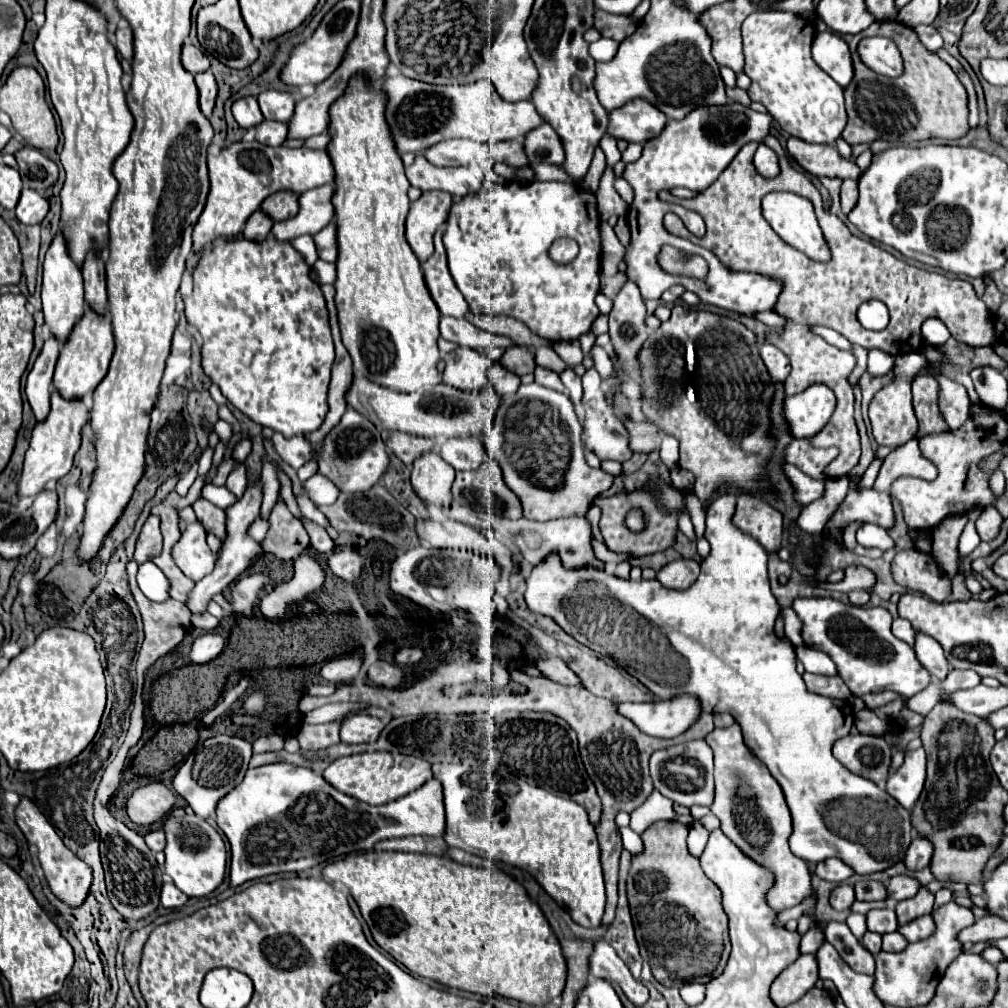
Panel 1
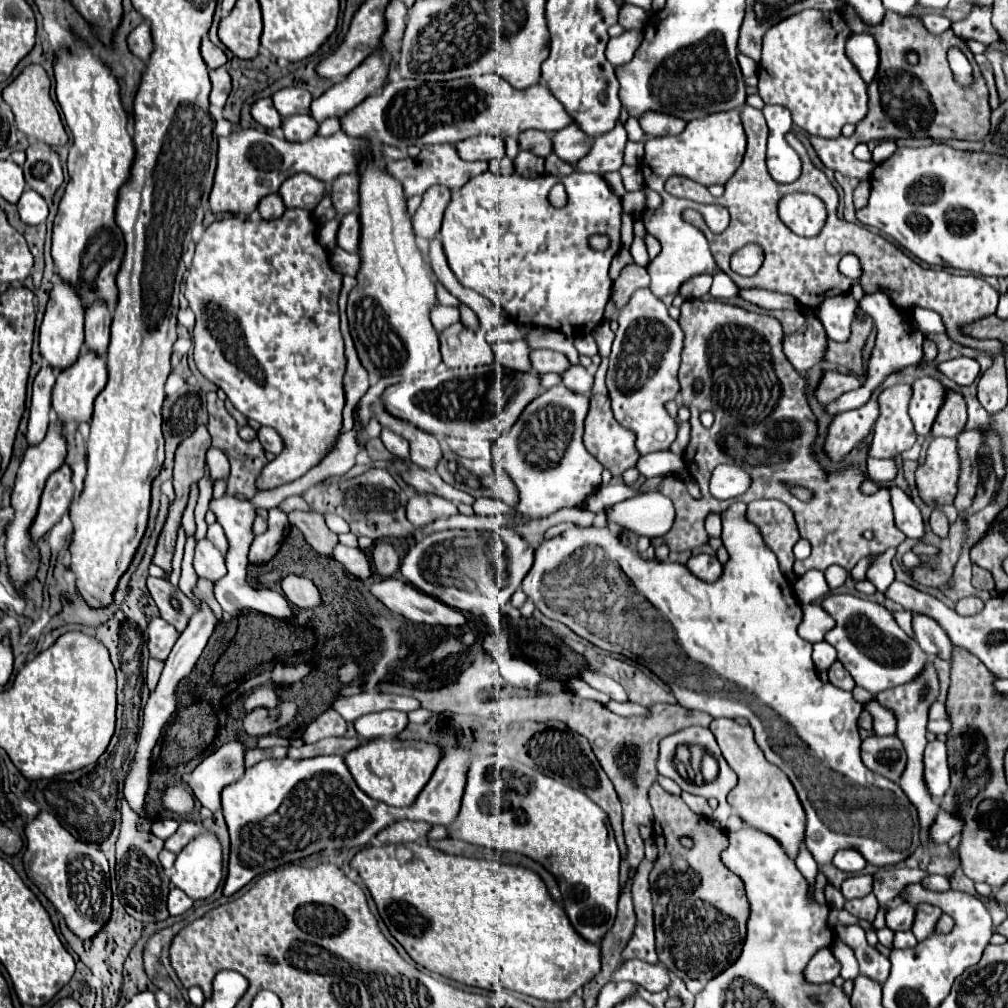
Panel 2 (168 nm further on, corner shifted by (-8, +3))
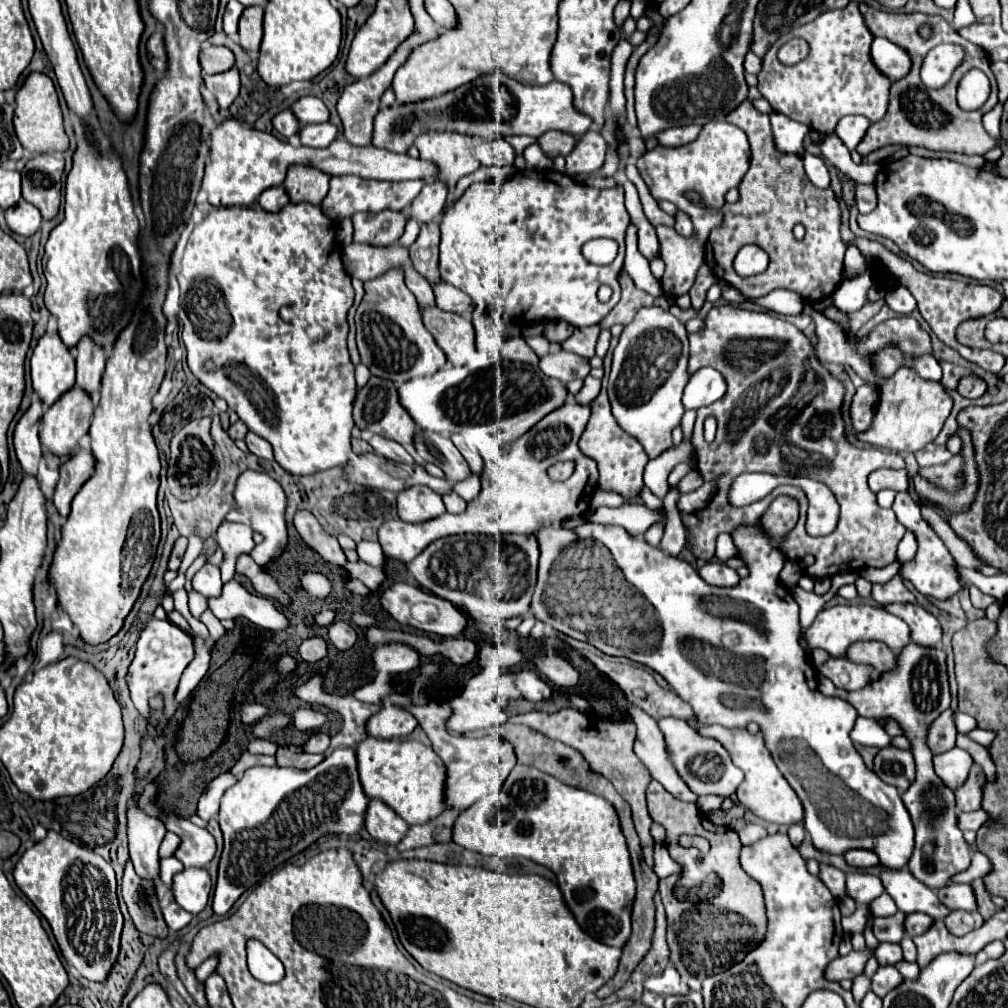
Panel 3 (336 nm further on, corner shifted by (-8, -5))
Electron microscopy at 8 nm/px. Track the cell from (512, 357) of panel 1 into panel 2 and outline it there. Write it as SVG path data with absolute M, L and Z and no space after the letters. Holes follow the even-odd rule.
M534 349L530 353L530 361L532 361L532 367L534 371L538 373L564 373L568 367L570 367L570 361L566 355L558 353L558 351L550 351L550 349Z

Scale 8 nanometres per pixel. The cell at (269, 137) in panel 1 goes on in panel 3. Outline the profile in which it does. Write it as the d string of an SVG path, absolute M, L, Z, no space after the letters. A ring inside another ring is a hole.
M318 123L318 125L304 125L298 137L306 147L326 147L336 139L336 133L338 129L332 123Z

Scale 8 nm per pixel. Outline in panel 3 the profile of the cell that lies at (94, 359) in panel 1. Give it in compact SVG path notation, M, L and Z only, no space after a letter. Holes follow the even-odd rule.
M72 387L42 415L42 445L46 445L48 451L58 457L72 453L78 441L88 433L92 409L94 405L90 393L80 387Z

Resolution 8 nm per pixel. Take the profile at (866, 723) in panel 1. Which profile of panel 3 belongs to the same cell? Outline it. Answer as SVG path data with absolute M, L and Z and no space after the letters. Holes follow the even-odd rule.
M974 729L974 731L966 733L966 737L970 737L972 741L976 741L980 745L988 745L994 739L994 733L992 731L984 731L984 729Z

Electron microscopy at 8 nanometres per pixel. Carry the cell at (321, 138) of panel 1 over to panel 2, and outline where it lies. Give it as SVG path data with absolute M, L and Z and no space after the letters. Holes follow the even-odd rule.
M486 73L480 77L464 77L452 81L416 81L416 79L392 79L386 83L380 95L366 97L362 105L354 107L346 117L342 117L344 133L352 137L368 137L376 139L386 145L394 147L410 147L410 145L434 145L434 143L458 143L474 135L496 135L502 137L506 147L506 137L516 137L526 129L540 129L540 131L558 131L572 123L572 117L566 113L562 103L550 95L550 89L544 83L536 83L528 89L514 89L504 77L498 73Z

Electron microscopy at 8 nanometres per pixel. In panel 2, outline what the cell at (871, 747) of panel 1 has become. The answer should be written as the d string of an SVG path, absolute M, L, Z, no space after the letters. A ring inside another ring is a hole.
M870 735L862 741L862 761L870 771L898 783L906 767L906 751L896 735L892 737Z

